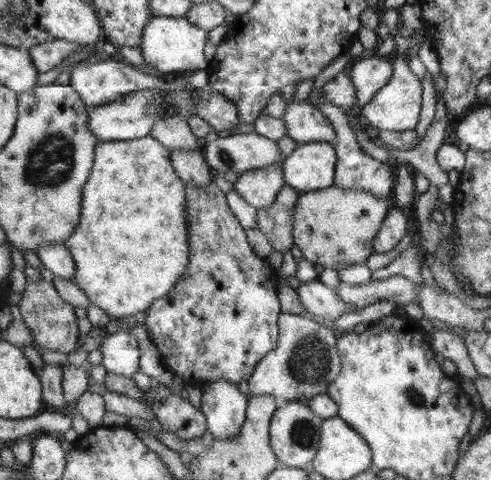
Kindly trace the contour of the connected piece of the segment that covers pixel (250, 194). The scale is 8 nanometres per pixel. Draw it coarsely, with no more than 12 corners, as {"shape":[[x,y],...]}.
{"shape":[[283,164],[241,172],[234,190],[270,208],[285,185]]}

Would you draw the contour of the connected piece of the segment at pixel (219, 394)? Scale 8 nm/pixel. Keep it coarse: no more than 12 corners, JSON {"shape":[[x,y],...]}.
{"shape":[[226,380],[203,382],[199,410],[220,440],[238,436],[249,399]]}

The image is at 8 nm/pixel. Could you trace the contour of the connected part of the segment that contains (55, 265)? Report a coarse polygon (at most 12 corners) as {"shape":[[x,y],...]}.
{"shape":[[42,244],[36,254],[53,275],[72,281],[75,261],[62,244]]}

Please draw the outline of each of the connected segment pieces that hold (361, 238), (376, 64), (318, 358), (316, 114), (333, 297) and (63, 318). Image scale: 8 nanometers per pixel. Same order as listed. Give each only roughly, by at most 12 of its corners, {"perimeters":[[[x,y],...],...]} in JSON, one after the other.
{"perimeters":[[[336,185],[301,193],[304,259],[367,264],[393,198]],[[376,56],[352,61],[348,75],[361,110],[390,82],[392,62]],[[280,313],[276,348],[247,380],[252,397],[325,394],[339,333]],[[290,100],[282,120],[298,145],[333,144],[330,119],[307,100]],[[319,280],[301,282],[304,309],[334,321],[359,310]],[[28,279],[18,305],[42,350],[77,350],[78,316],[53,283]]]}

